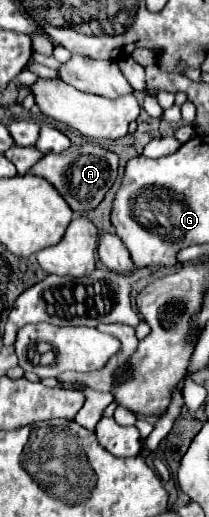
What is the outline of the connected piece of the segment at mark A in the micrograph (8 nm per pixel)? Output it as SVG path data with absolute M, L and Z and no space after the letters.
M97 143L71 145L69 151L63 151L61 155L45 155L45 159L41 159L31 173L47 179L75 213L87 213L103 201L105 193L115 183L119 175L119 157Z

